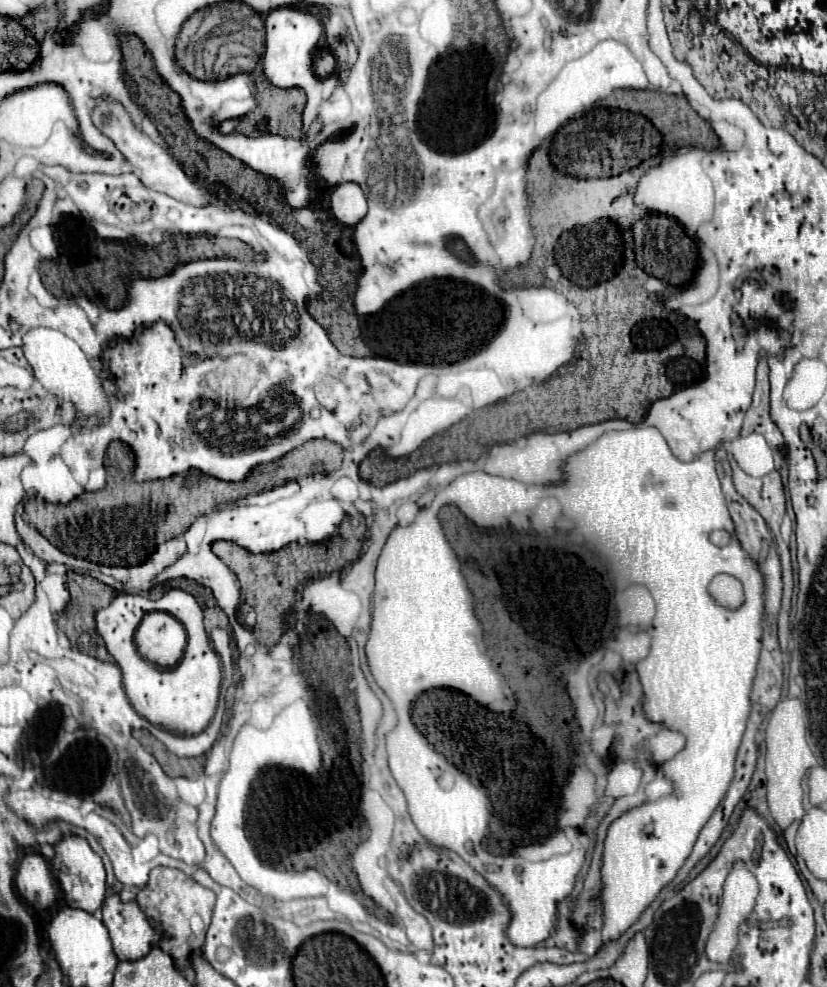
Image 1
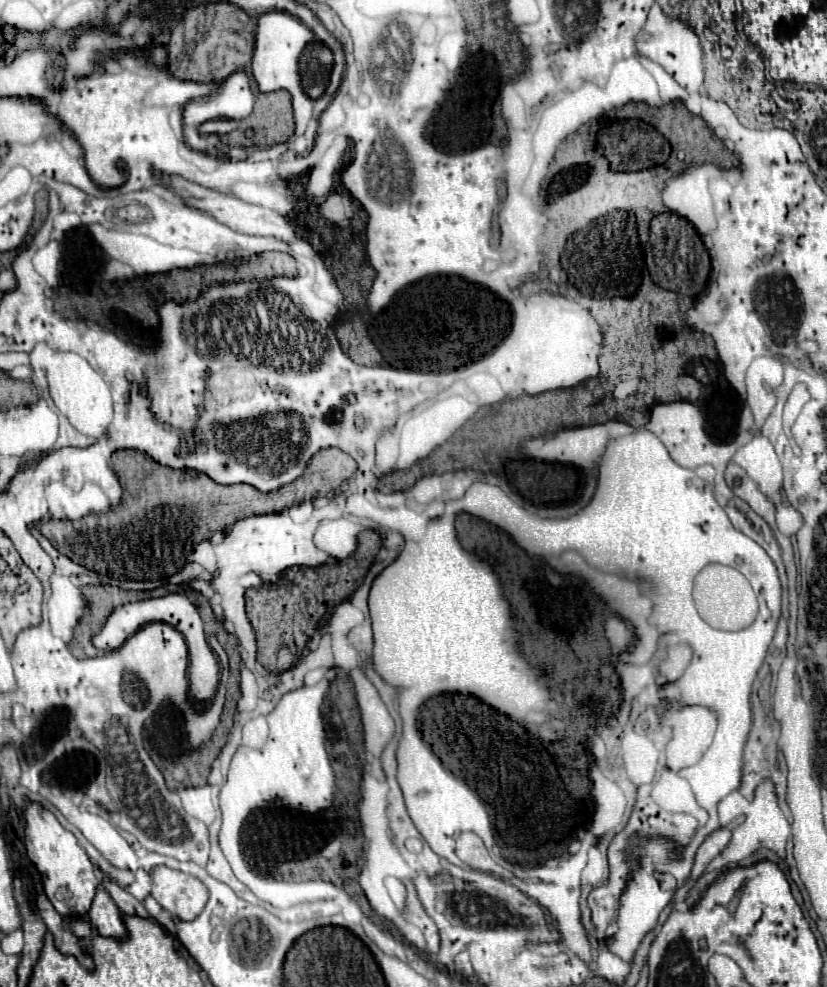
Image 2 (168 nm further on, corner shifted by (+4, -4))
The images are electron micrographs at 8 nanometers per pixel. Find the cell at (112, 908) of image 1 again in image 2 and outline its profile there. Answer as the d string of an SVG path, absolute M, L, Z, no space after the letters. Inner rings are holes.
M98 889L96 897L94 897L94 903L88 911L88 919L90 919L90 925L102 937L112 937L118 941L124 941L128 937L128 929L126 929L122 911L114 903L114 899L108 893L104 893L102 889Z

